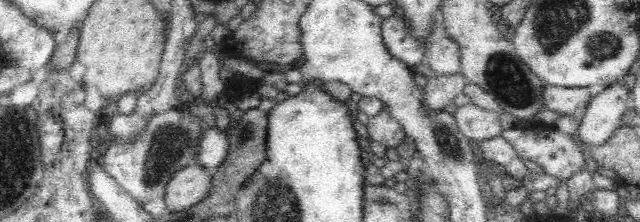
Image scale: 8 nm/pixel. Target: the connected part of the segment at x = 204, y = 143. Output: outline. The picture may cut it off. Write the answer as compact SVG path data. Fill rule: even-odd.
M217 127L205 128L198 141L196 164L210 171L214 170L224 160L227 152L227 138Z

